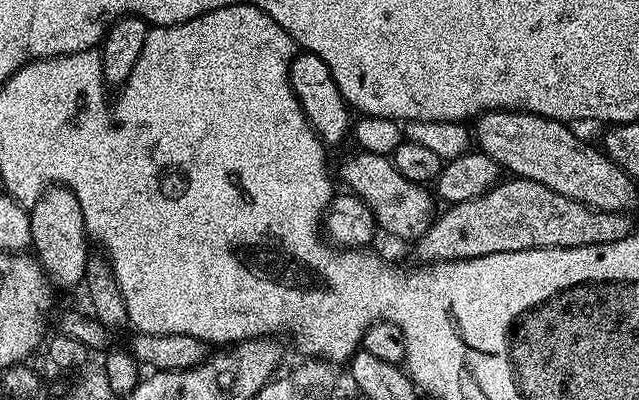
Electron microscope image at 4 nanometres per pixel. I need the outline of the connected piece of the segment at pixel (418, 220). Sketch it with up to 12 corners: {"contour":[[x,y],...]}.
{"contour":[[354,151],[343,186],[378,228],[414,243],[434,223],[435,194],[390,157]]}

